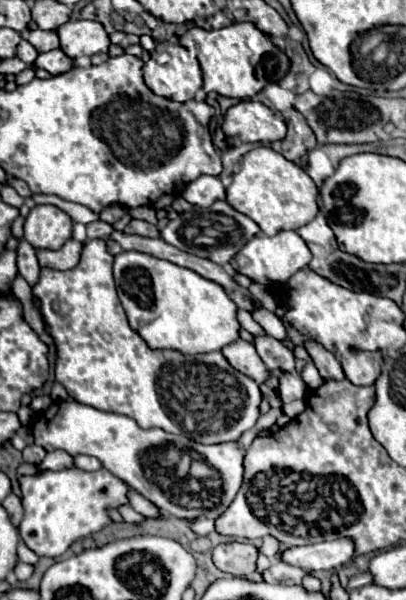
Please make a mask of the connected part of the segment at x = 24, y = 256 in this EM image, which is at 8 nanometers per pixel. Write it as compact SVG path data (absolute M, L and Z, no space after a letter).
M20 239L18 247L16 247L16 265L18 265L18 273L30 283L34 285L38 281L38 261L36 261L36 249L26 241Z

